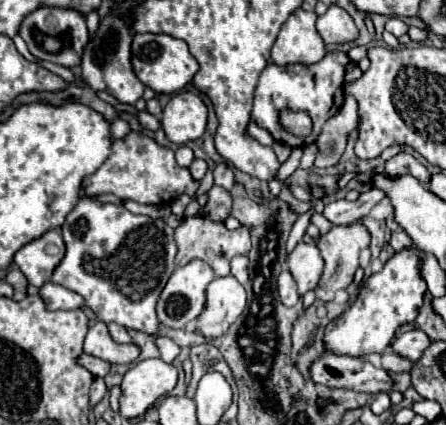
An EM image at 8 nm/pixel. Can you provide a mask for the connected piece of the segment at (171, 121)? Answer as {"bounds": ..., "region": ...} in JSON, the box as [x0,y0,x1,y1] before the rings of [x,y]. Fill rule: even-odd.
{"bounds":[161,92,207,144],"region":[[[179,92],[163,110],[161,126],[175,144],[185,144],[203,136],[207,126],[207,106],[195,92]]]}

